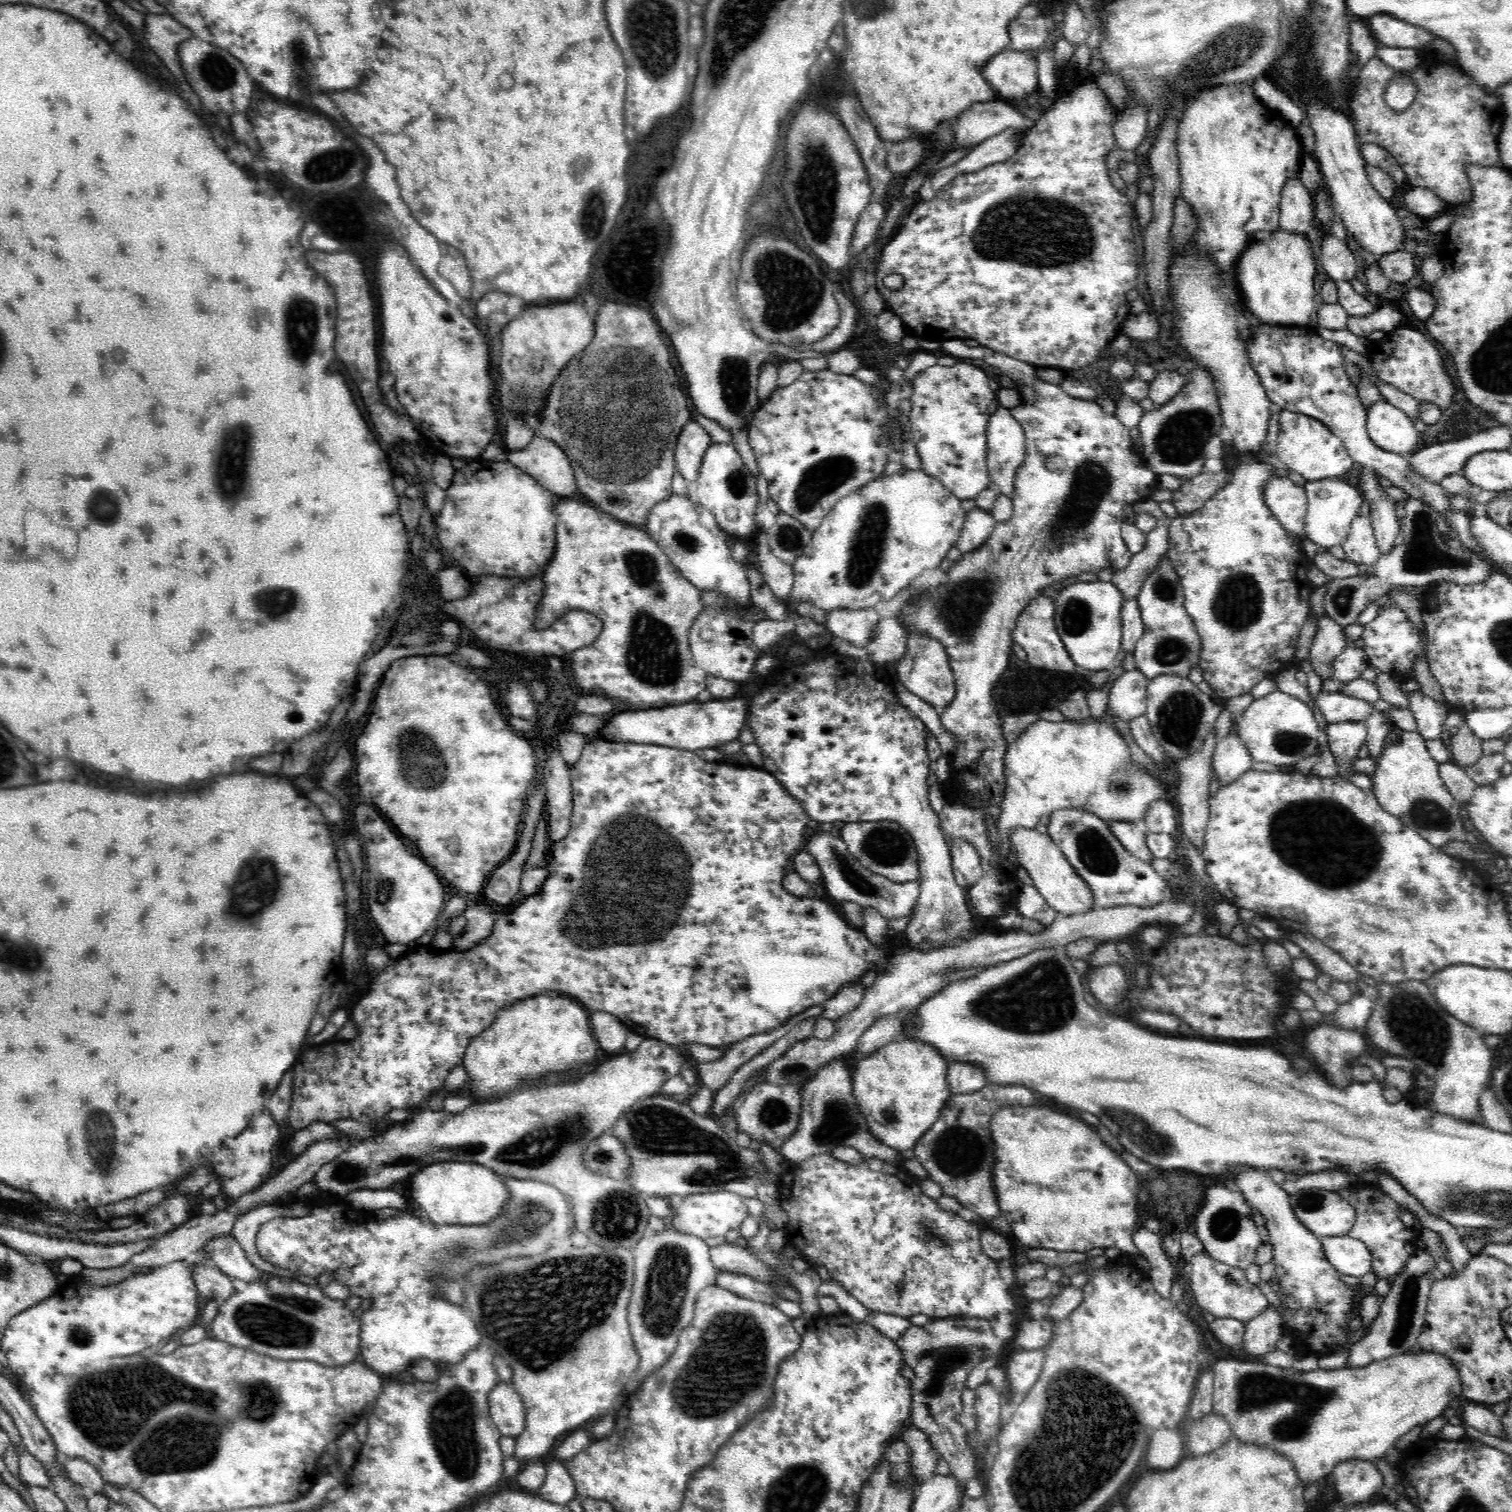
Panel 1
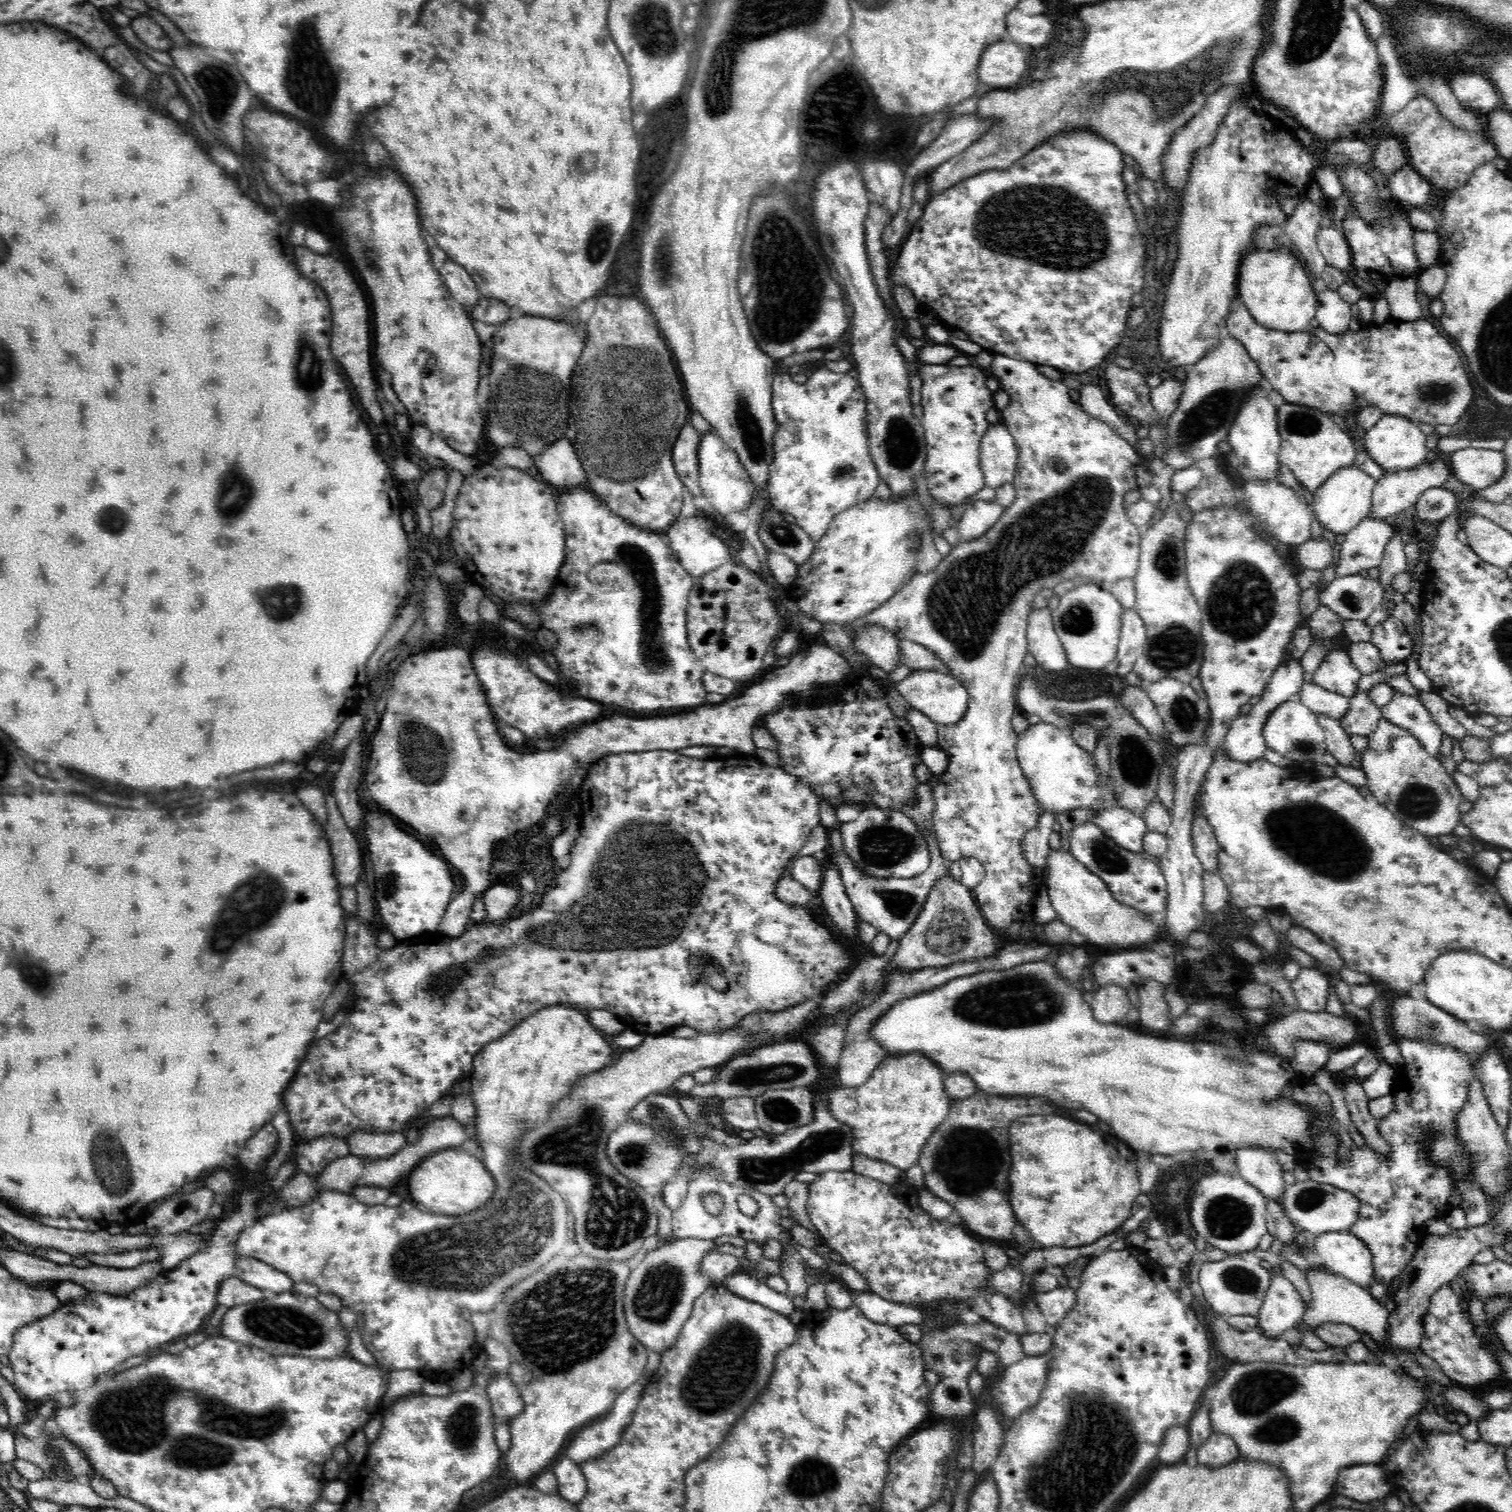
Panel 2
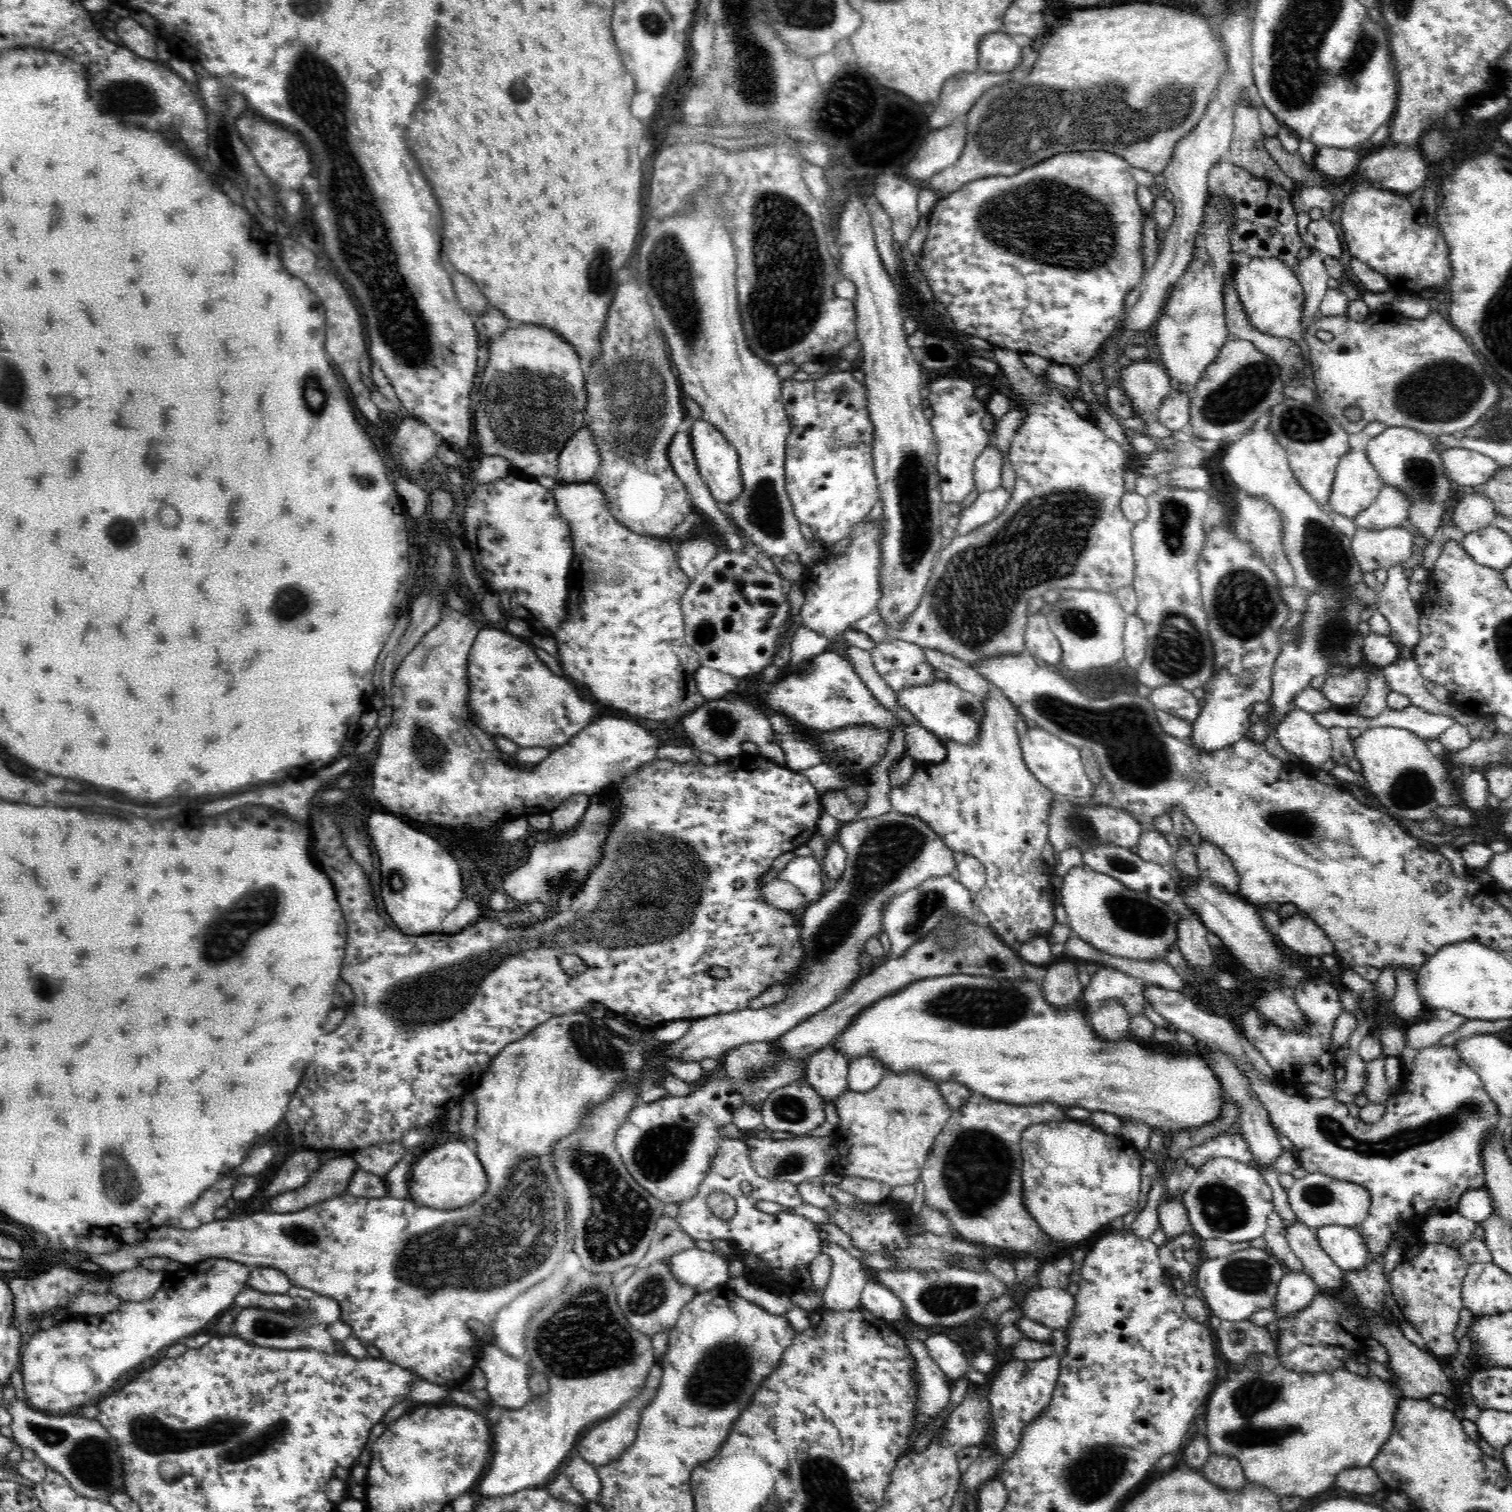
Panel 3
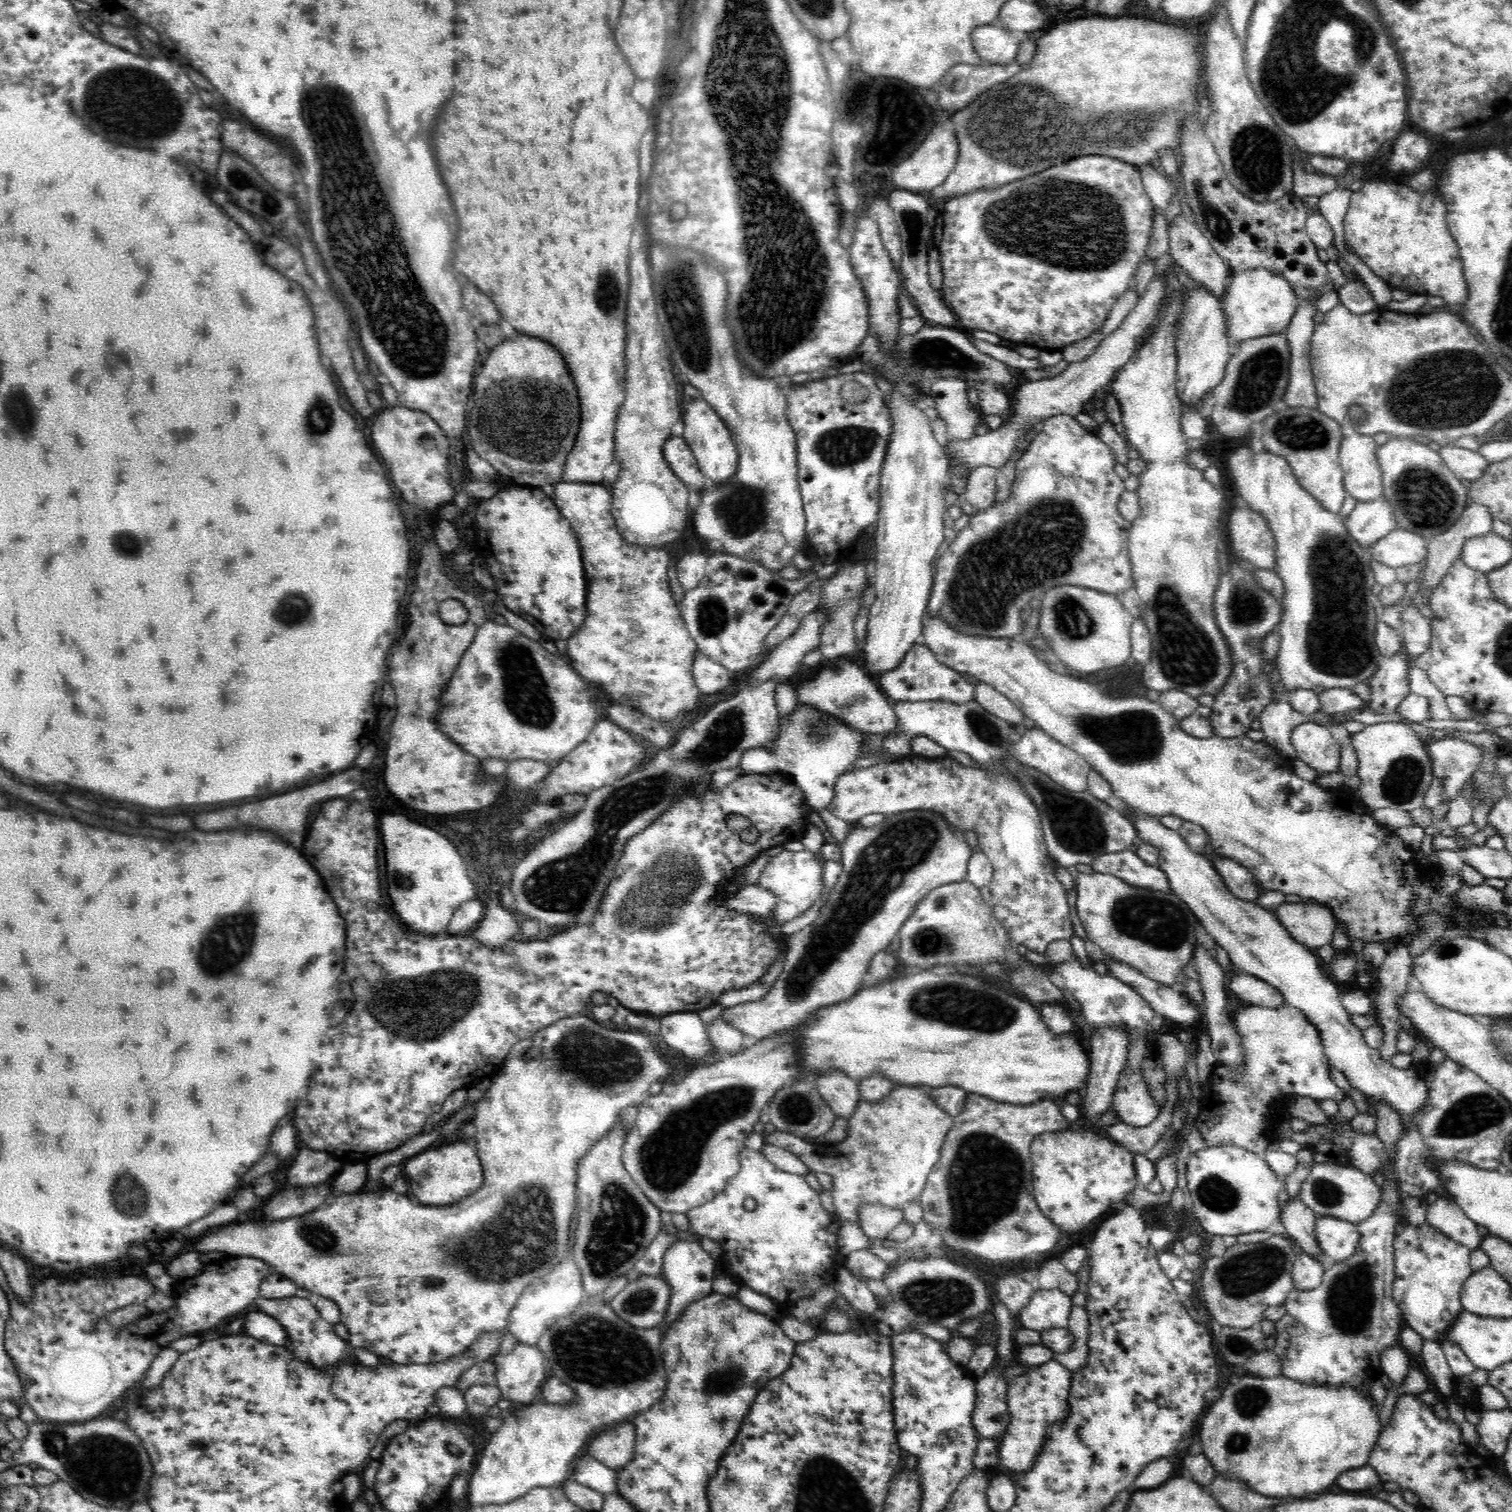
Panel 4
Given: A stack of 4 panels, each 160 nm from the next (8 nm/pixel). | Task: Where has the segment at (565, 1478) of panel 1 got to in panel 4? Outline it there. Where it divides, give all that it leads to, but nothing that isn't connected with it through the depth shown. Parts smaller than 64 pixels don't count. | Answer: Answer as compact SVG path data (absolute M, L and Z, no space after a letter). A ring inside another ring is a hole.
M589 1454L575 1461L572 1467L574 1481L590 1487L603 1495L618 1493L616 1471Z

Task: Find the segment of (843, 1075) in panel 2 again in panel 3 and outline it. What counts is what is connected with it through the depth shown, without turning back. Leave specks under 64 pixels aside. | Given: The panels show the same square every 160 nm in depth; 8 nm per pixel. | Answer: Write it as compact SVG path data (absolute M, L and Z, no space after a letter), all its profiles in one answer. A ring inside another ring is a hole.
M871 1056L854 1058L848 1066L848 1088L854 1092L870 1092L884 1078L884 1066Z

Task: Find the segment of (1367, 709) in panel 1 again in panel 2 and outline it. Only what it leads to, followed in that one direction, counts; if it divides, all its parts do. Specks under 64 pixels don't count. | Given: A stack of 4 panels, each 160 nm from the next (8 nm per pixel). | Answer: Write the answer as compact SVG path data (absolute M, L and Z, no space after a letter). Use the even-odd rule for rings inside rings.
M1305 681L1299 694L1299 702L1316 714L1341 719L1348 712L1348 697L1325 690L1313 682Z

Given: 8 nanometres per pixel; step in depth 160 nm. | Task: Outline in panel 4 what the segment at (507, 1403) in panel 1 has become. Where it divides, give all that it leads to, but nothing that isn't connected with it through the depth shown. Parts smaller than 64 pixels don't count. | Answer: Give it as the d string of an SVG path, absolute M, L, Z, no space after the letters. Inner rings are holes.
M518 1342L514 1350L508 1355L494 1355L490 1359L496 1361L497 1380L496 1386L502 1393L502 1398L513 1403L530 1403L541 1392L541 1385L548 1380L548 1368L544 1366L544 1353L540 1351L538 1344L528 1345Z

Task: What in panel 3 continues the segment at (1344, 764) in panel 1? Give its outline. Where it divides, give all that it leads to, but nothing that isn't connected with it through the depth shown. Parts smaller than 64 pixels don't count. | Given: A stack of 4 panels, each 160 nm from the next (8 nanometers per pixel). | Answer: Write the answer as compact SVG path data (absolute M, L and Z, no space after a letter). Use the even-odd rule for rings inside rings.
M1370 668L1367 694L1360 703L1353 707L1353 710L1366 718L1377 717L1388 709L1386 703L1392 692L1393 689L1388 685L1387 678L1380 671L1376 671L1376 668Z

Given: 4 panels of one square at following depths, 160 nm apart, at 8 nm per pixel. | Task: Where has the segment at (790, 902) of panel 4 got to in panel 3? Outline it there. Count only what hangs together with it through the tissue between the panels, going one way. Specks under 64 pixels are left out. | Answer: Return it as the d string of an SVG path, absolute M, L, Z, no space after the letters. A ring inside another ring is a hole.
M797 856L785 864L777 879L793 884L807 902L816 902L824 896L827 886L820 864L814 857Z

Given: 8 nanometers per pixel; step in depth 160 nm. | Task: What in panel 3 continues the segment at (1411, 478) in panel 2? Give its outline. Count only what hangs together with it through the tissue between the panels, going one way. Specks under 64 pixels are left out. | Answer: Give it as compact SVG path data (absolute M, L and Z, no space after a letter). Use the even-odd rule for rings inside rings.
M1384 485L1376 500L1353 518L1354 524L1374 530L1400 527L1409 513L1410 501L1398 489Z

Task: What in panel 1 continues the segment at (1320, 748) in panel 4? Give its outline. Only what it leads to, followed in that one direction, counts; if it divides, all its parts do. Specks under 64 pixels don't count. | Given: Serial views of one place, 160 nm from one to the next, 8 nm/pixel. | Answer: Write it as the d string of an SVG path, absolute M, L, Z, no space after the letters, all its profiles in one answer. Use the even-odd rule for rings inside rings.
M1278 690L1254 700L1242 715L1234 717L1232 729L1248 747L1253 762L1280 767L1295 766L1300 760L1314 756L1322 735L1317 712L1300 699Z

